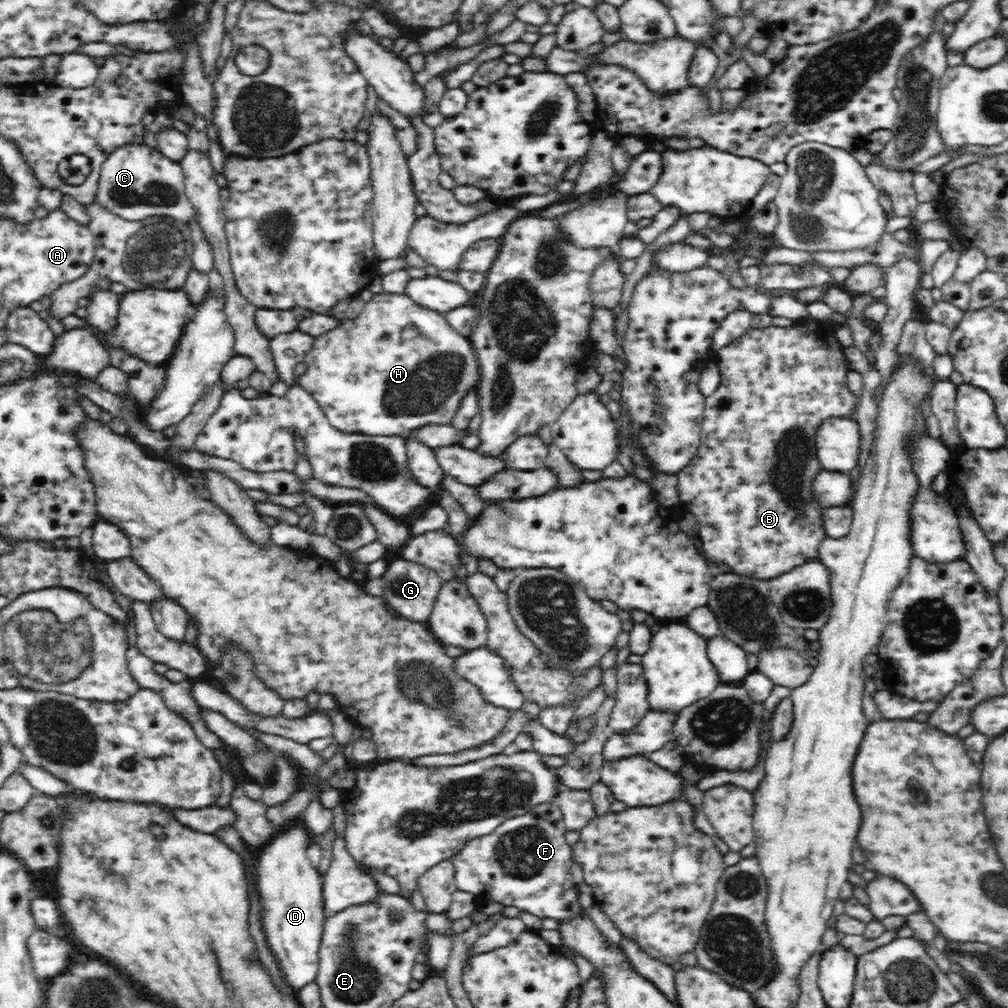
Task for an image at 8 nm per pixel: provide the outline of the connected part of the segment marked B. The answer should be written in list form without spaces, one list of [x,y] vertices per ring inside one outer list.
[[[794,320],[792,326],[750,327],[742,336],[733,340],[730,344],[715,348],[714,360],[719,366],[721,383],[715,392],[705,398],[700,446],[694,459],[677,475],[677,480],[680,505],[684,506],[698,521],[698,534],[696,536],[700,540],[701,555],[710,562],[716,562],[717,565],[728,564],[732,573],[768,580],[801,564],[809,563],[810,560],[819,560],[818,548],[828,537],[822,519],[822,512],[825,508],[820,505],[813,490],[813,483],[824,471],[816,452],[817,434],[826,419],[852,417],[855,409],[859,407],[859,398],[849,385],[848,359],[846,359],[843,346],[836,337],[834,325],[834,323],[822,321],[819,324],[813,324],[811,327],[809,320],[805,322]]]

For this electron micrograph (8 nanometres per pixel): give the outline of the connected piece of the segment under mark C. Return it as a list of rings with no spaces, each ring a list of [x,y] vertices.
[[[141,141],[118,145],[102,161],[96,200],[126,220],[142,220],[152,215],[166,215],[188,222],[195,210],[185,193],[181,164]]]

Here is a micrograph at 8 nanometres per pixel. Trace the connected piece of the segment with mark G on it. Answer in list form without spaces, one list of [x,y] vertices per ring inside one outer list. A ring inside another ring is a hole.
[[[400,558],[391,562],[381,577],[385,583],[383,596],[390,607],[408,620],[426,623],[430,613],[432,613],[438,591],[444,583],[438,573],[421,564]]]

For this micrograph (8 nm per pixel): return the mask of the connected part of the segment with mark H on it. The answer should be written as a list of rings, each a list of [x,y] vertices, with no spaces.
[[[378,293],[353,320],[346,319],[314,339],[312,348],[305,354],[306,370],[298,375],[297,385],[304,389],[317,403],[328,422],[338,431],[344,433],[362,433],[370,436],[401,436],[404,437],[415,429],[427,424],[448,424],[458,408],[463,393],[470,387],[476,388],[479,381],[479,366],[473,344],[468,337],[460,336],[446,320],[443,313],[426,308],[412,300],[408,293]]]

